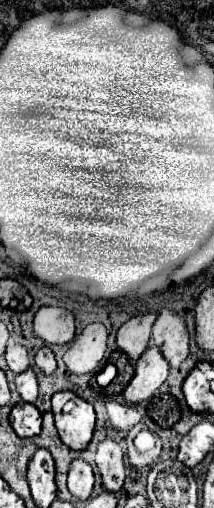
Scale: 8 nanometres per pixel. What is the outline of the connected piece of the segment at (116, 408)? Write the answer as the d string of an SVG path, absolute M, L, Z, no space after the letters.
M110 400L106 406L108 406L110 422L118 430L130 430L134 424L138 424L142 420L140 412L134 406L128 406L128 404L122 404L116 400Z

